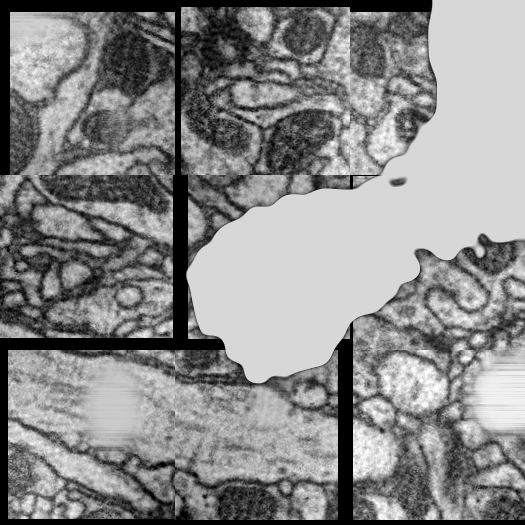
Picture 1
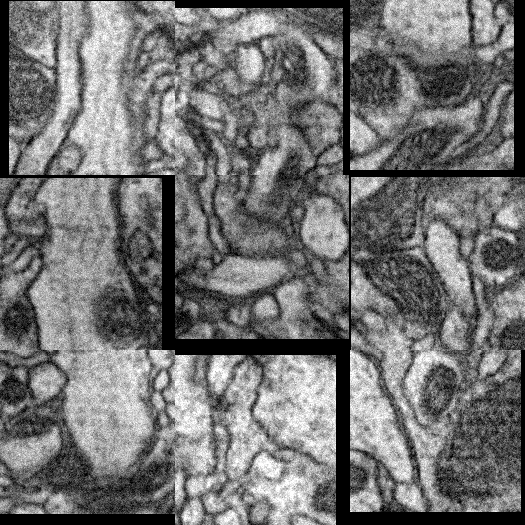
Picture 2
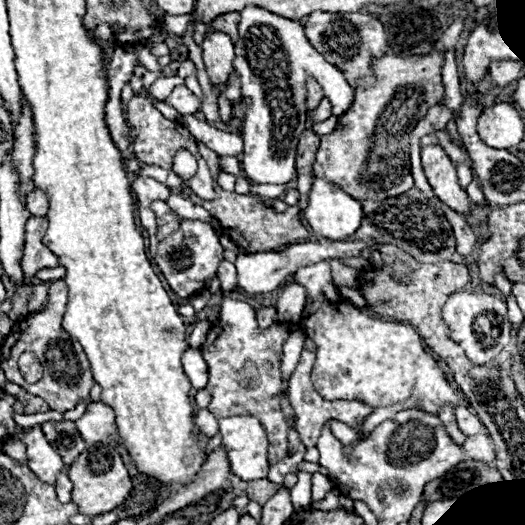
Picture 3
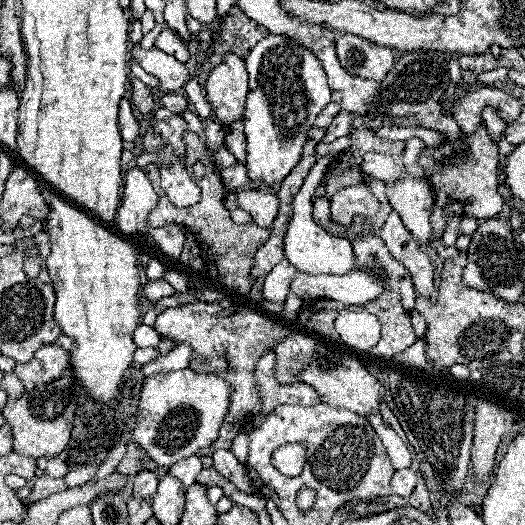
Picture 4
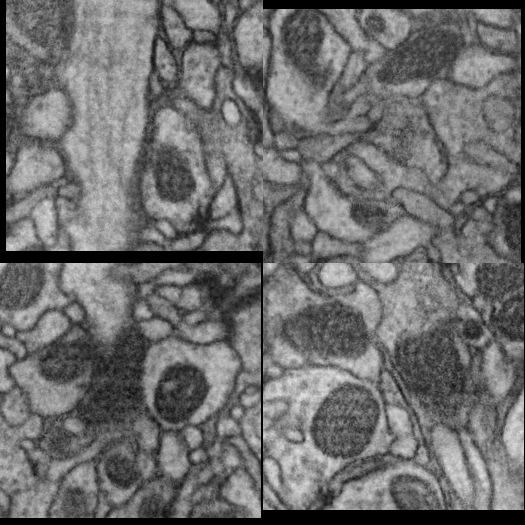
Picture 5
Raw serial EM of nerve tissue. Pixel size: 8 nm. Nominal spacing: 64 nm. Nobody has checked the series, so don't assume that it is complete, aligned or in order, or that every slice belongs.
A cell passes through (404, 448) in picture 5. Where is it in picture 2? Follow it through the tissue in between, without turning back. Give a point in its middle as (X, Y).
(410, 496)

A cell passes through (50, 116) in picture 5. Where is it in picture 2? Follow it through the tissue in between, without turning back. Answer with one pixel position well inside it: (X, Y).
(69, 158)

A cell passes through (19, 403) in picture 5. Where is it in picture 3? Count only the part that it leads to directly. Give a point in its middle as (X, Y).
(64, 487)

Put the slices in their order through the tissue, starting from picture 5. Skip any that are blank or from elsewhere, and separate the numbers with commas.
5, 4, 1, 3, 2

